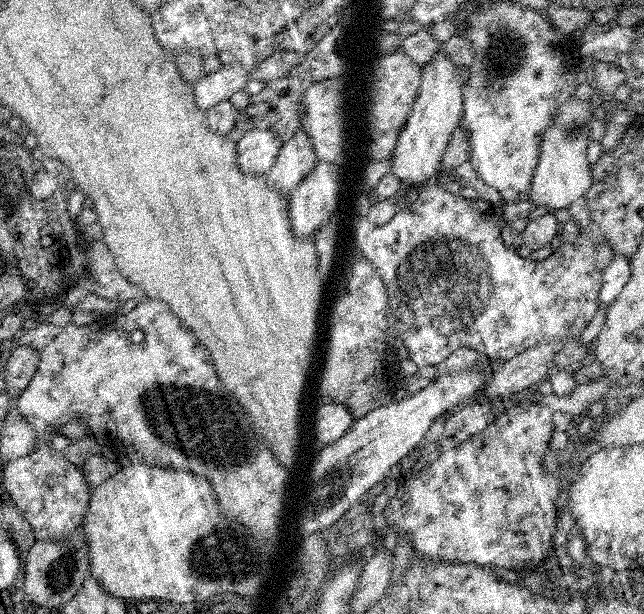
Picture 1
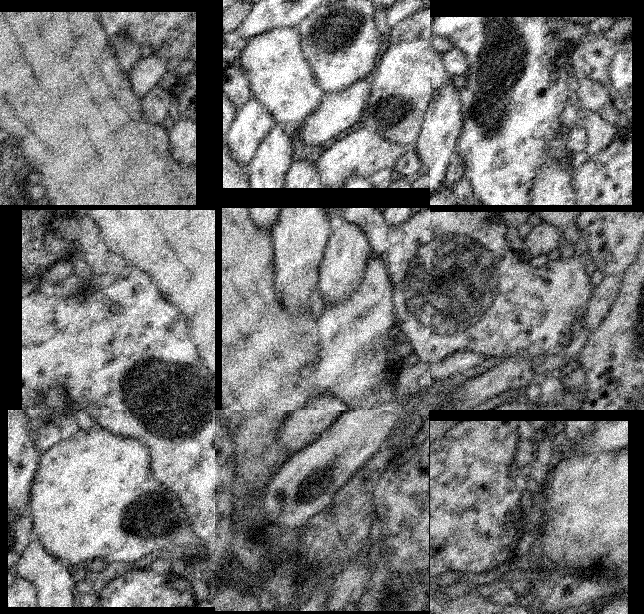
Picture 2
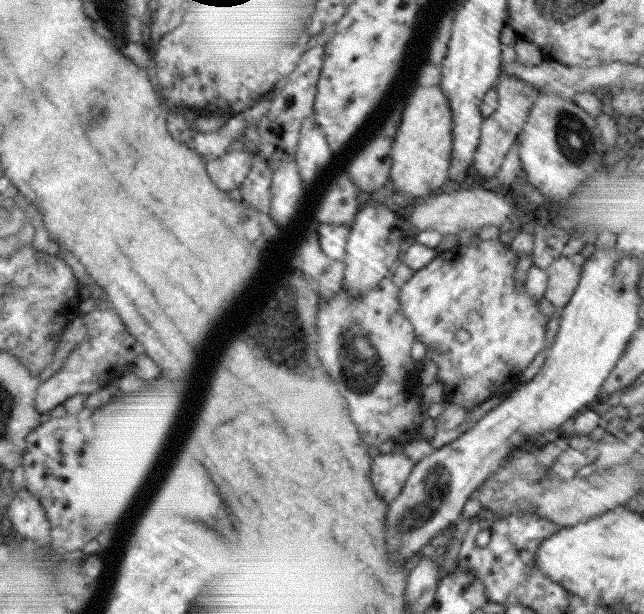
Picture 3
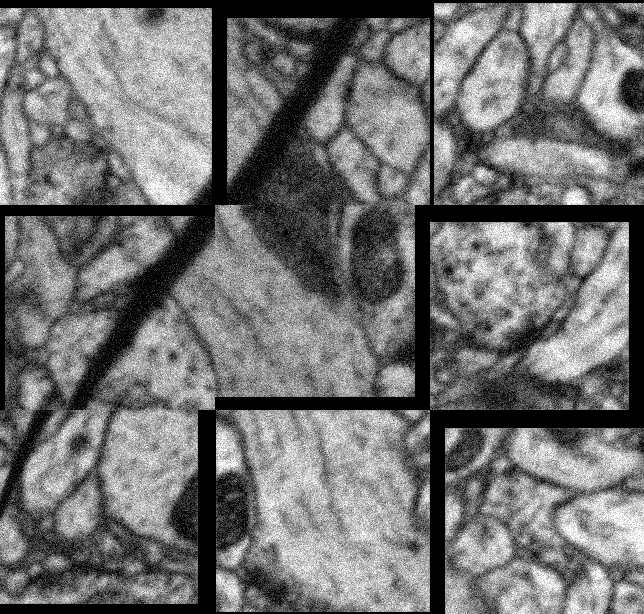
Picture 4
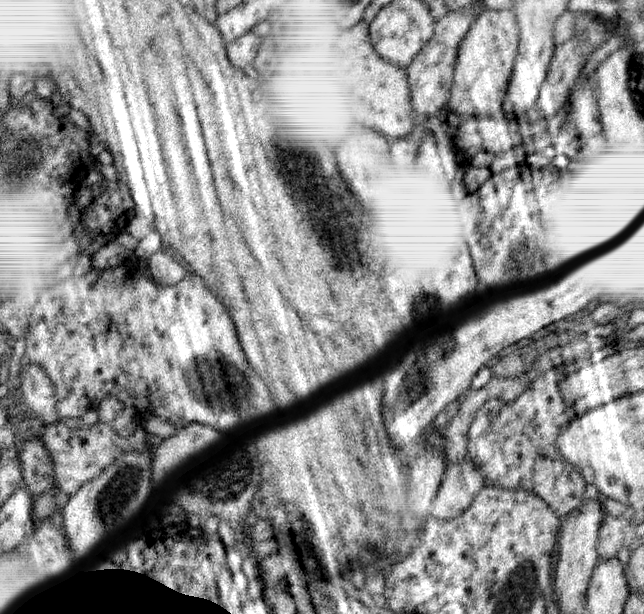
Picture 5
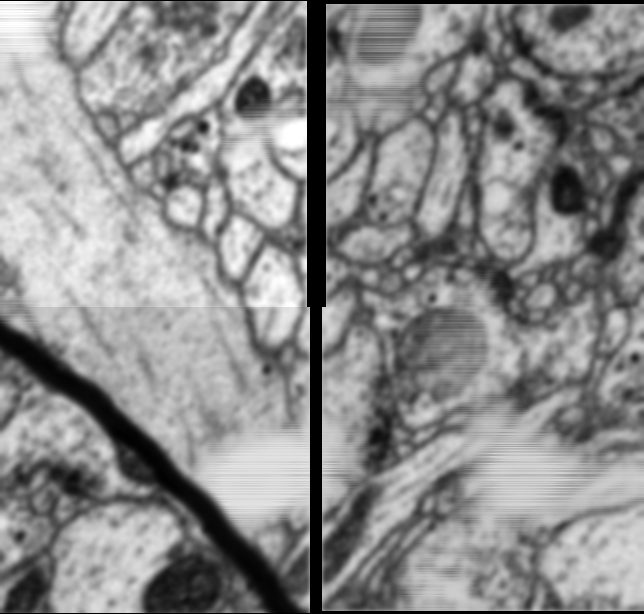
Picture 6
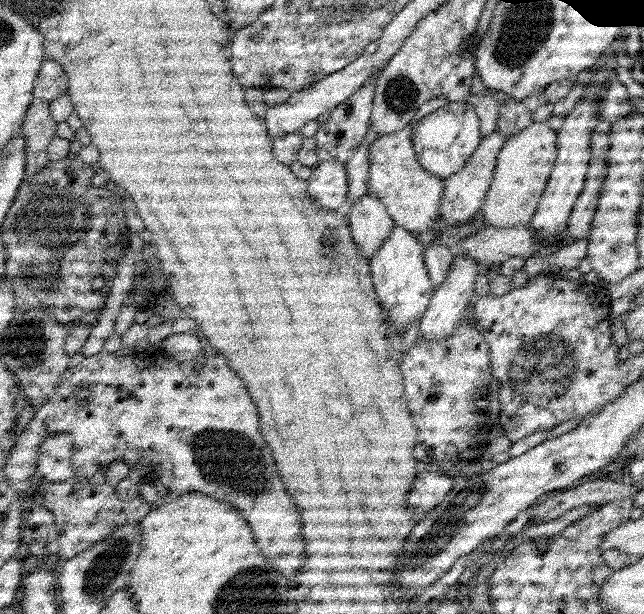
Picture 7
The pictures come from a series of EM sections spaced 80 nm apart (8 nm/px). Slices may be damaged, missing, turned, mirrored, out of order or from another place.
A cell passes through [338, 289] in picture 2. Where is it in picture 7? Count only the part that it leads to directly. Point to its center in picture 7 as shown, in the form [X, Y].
[451, 305]

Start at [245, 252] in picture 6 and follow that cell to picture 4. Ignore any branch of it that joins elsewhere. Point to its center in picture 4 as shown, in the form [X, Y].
[322, 116]

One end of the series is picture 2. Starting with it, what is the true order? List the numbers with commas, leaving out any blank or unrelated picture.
2, 1, 6, 7, 5, 3, 4

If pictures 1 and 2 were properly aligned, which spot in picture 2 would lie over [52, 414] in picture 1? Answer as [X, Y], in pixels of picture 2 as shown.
[33, 383]

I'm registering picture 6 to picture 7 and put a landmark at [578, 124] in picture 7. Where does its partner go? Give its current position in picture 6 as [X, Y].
[455, 108]

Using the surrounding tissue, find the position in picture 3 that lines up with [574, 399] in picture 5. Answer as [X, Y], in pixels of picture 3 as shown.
[564, 517]

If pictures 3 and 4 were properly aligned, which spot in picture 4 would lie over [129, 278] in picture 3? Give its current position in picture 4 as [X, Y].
[166, 175]

